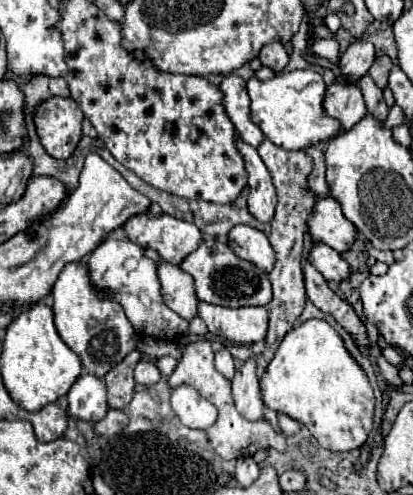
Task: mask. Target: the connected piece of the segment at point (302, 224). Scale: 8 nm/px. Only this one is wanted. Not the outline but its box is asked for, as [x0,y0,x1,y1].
[258,139,314,363]

